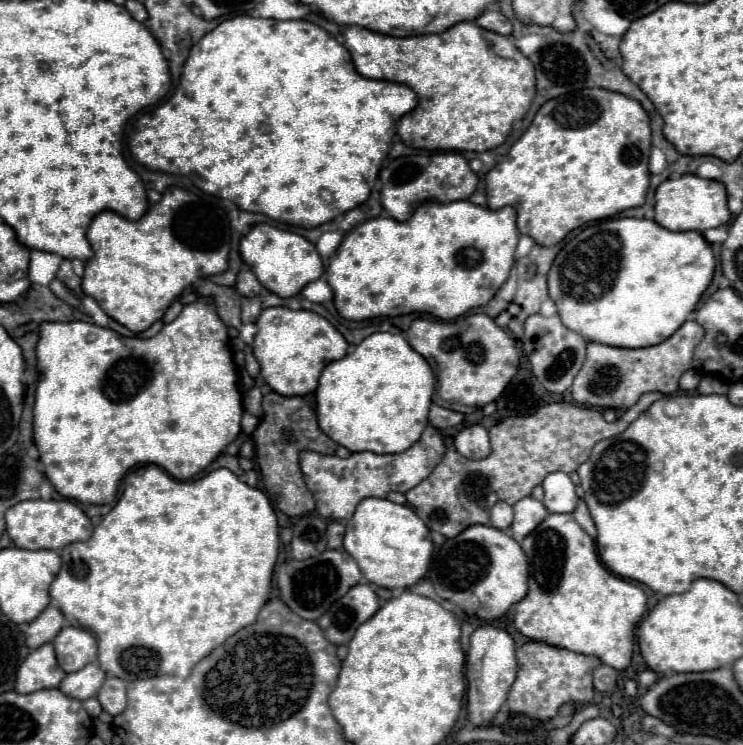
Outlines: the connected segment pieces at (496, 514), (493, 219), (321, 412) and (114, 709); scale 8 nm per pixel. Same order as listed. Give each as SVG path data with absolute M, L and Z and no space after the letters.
M503 501L495 503L495 507L491 509L491 525L495 529L507 531L511 523L513 523L513 507L507 505L507 503L503 503Z
M471 201L453 203L423 203L409 221L399 223L391 217L377 217L359 223L345 237L335 255L329 259L325 281L333 289L333 303L337 313L349 321L363 321L373 317L397 317L407 313L429 313L437 319L451 321L475 307L483 307L497 293L509 277L513 267L513 253L519 241L515 227L515 209L503 207L491 211Z
M401 332L373 333L351 349L343 359L331 361L319 379L315 391L317 419L321 431L335 443L349 451L373 451L373 453L403 453L409 449L427 427L427 413L431 407L431 395L435 391L435 375L429 363L409 347Z
M107 677L103 687L97 693L97 699L99 699L103 711L107 711L109 715L119 715L127 705L125 681L121 681L119 677Z

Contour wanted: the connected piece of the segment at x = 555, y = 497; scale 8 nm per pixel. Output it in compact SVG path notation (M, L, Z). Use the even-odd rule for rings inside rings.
M549 473L543 479L543 505L549 513L571 513L577 505L575 485L567 473Z

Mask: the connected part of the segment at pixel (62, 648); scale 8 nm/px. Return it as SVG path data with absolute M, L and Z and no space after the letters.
M63 627L59 635L53 639L59 667L65 673L73 673L83 669L89 663L97 661L97 641L95 637L77 627Z

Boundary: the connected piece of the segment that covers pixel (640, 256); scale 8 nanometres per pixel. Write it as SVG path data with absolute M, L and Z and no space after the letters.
M603 219L581 229L559 251L549 275L549 297L557 305L563 325L587 341L641 349L669 339L697 307L715 271L715 257L698 231L673 232L651 219Z

